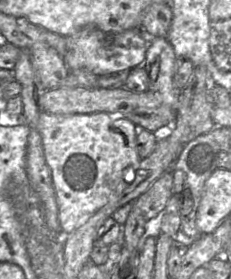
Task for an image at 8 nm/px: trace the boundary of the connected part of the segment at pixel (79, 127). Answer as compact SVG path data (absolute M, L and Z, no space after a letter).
M41 112L37 130L51 170L61 233L68 235L104 205L123 197L128 179L136 173L141 160L136 145L139 129L130 120L106 112L69 115Z

